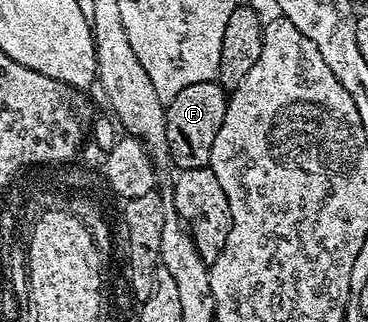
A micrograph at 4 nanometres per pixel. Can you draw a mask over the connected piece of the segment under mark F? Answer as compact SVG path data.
M216 80L203 83L191 83L191 87L183 87L175 99L165 106L165 134L169 144L169 159L178 170L204 169L211 159L211 147L215 147L215 135L219 135L219 127L223 127L223 115L227 115L229 99L225 88Z

